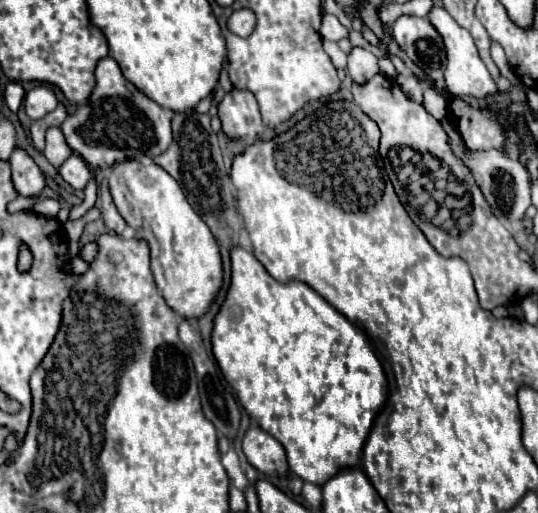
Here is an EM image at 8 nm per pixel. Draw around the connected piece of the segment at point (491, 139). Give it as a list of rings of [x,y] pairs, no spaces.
[[[452,98],[448,106],[450,120],[462,132],[466,146],[472,150],[502,148],[502,128],[496,114],[490,110],[476,110],[464,104],[460,98]]]

